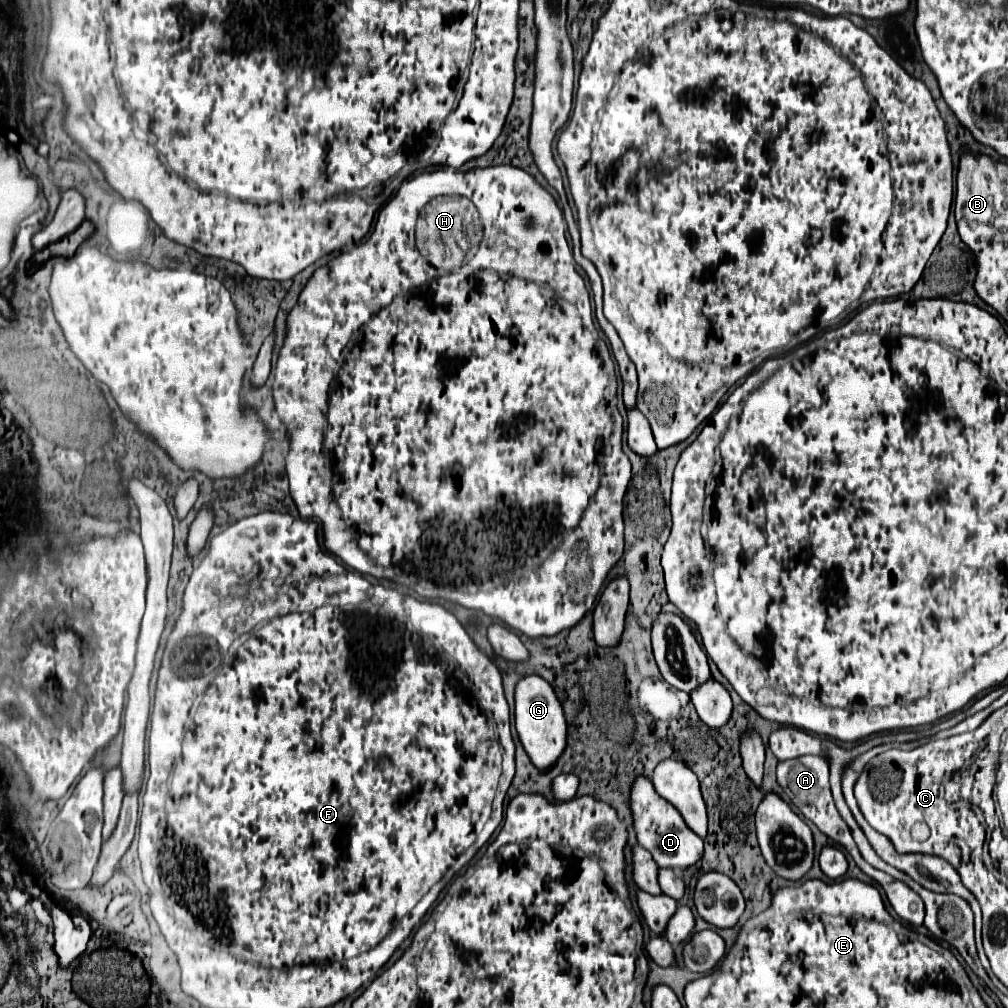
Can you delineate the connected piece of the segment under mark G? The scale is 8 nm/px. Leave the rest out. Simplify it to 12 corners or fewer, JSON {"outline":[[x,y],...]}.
{"outline":[[540,676],[516,686],[518,738],[538,770],[566,750],[568,722]]}

